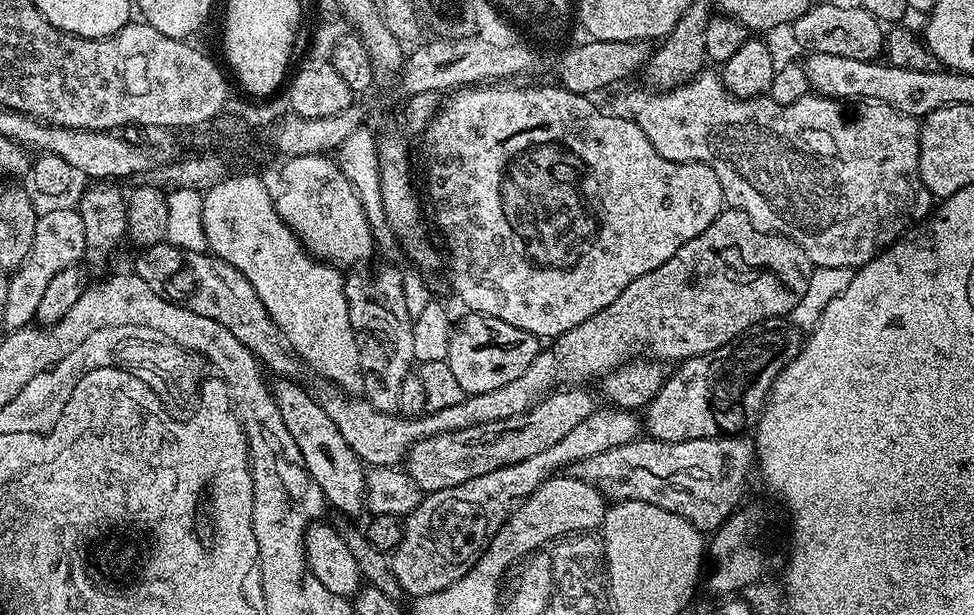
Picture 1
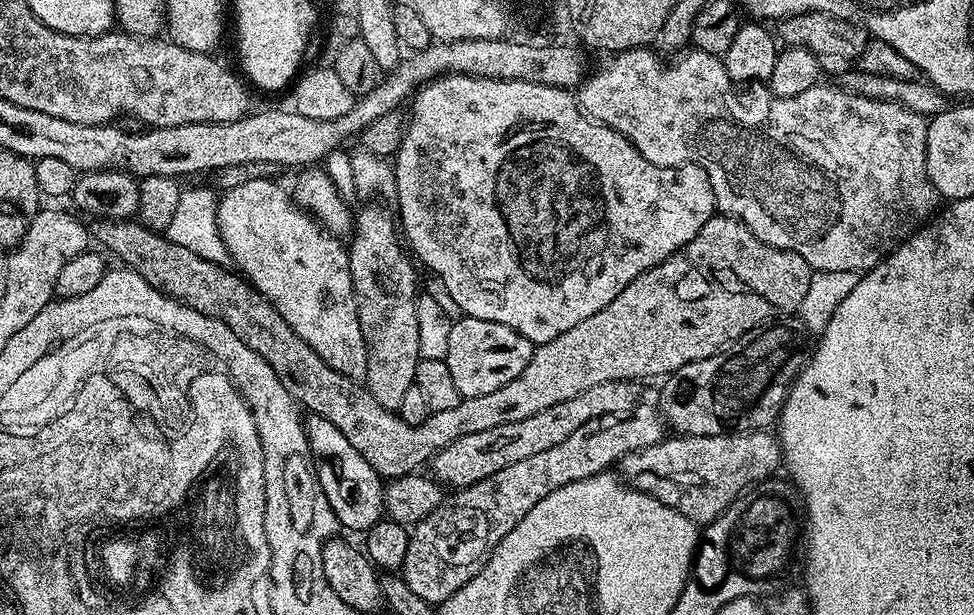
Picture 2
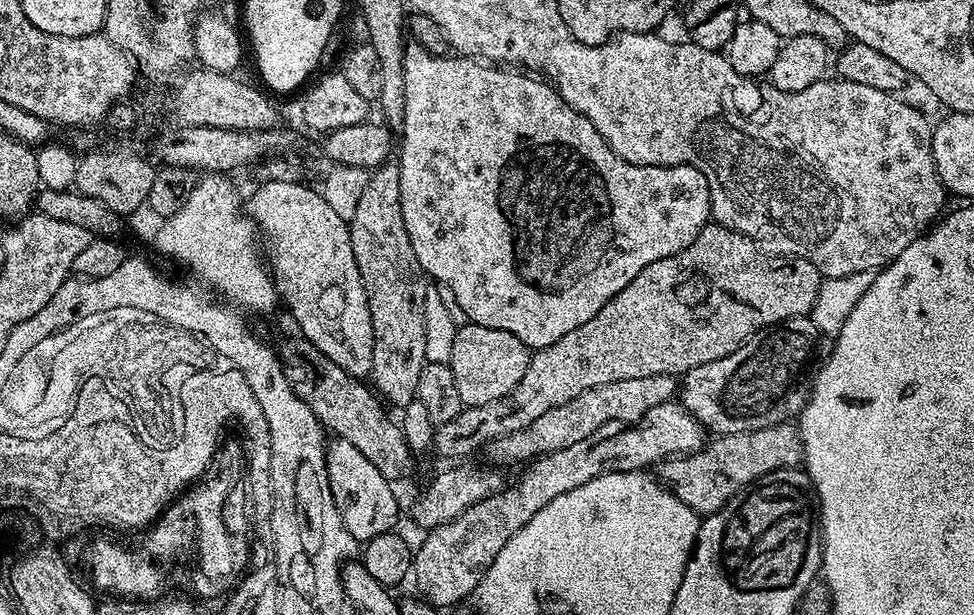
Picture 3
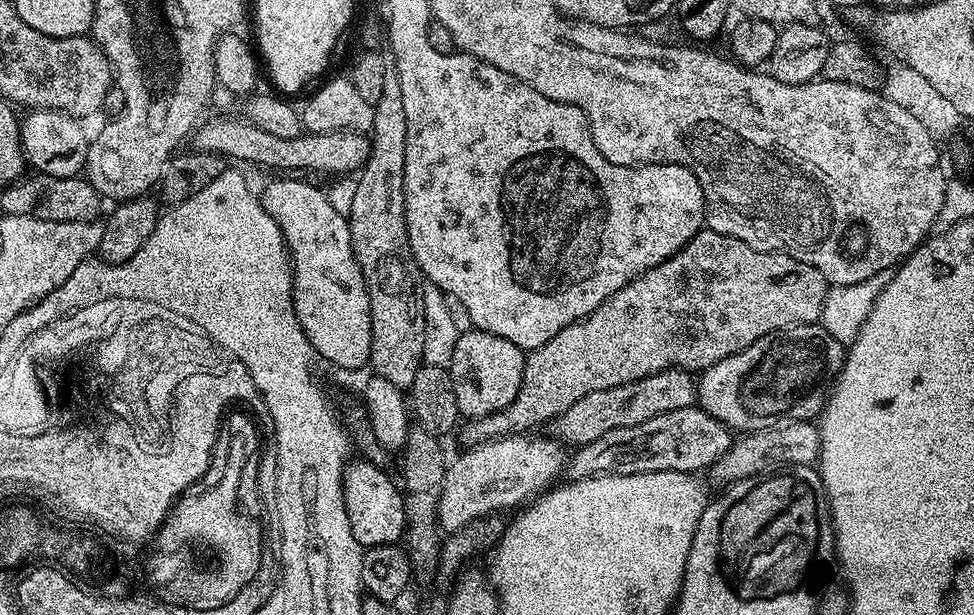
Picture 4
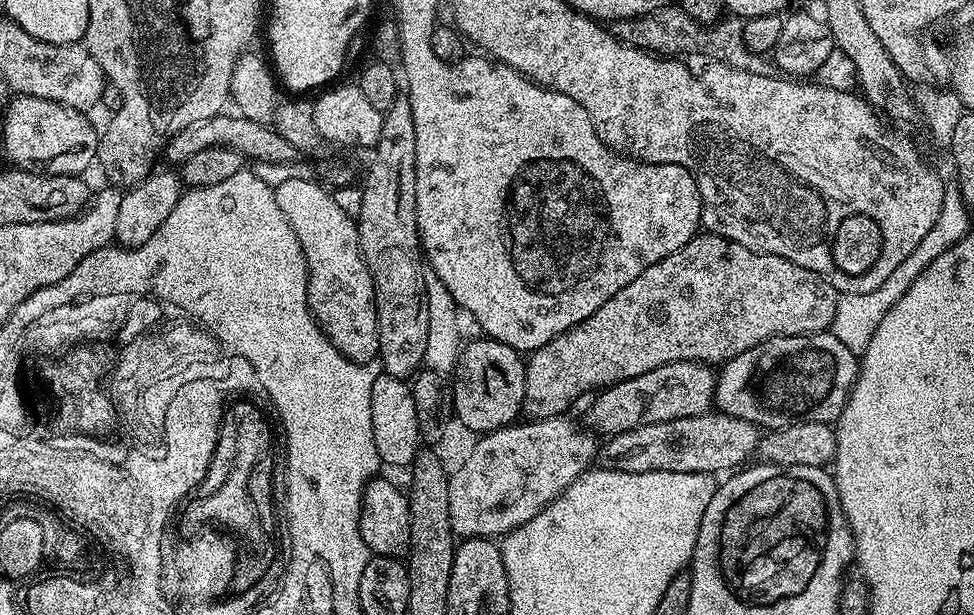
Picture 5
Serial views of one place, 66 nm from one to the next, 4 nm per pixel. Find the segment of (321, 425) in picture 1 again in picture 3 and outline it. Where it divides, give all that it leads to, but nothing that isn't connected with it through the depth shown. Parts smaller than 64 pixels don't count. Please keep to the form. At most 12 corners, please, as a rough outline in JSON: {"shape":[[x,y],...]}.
{"shape":[[329,439],[330,494],[353,541],[397,527],[393,481]]}

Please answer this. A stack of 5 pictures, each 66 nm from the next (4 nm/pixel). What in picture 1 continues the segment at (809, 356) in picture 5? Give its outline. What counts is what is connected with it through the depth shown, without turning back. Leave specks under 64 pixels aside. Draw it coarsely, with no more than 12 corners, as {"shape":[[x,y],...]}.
{"shape":[[788,318],[683,361],[642,412],[662,442],[751,429],[800,353]]}

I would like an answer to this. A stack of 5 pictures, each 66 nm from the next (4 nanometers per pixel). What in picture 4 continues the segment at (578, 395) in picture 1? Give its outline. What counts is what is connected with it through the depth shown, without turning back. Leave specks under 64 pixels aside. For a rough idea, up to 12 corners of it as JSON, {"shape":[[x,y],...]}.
{"shape":[[667,368],[578,398],[552,421],[565,446],[691,408],[696,380]]}

